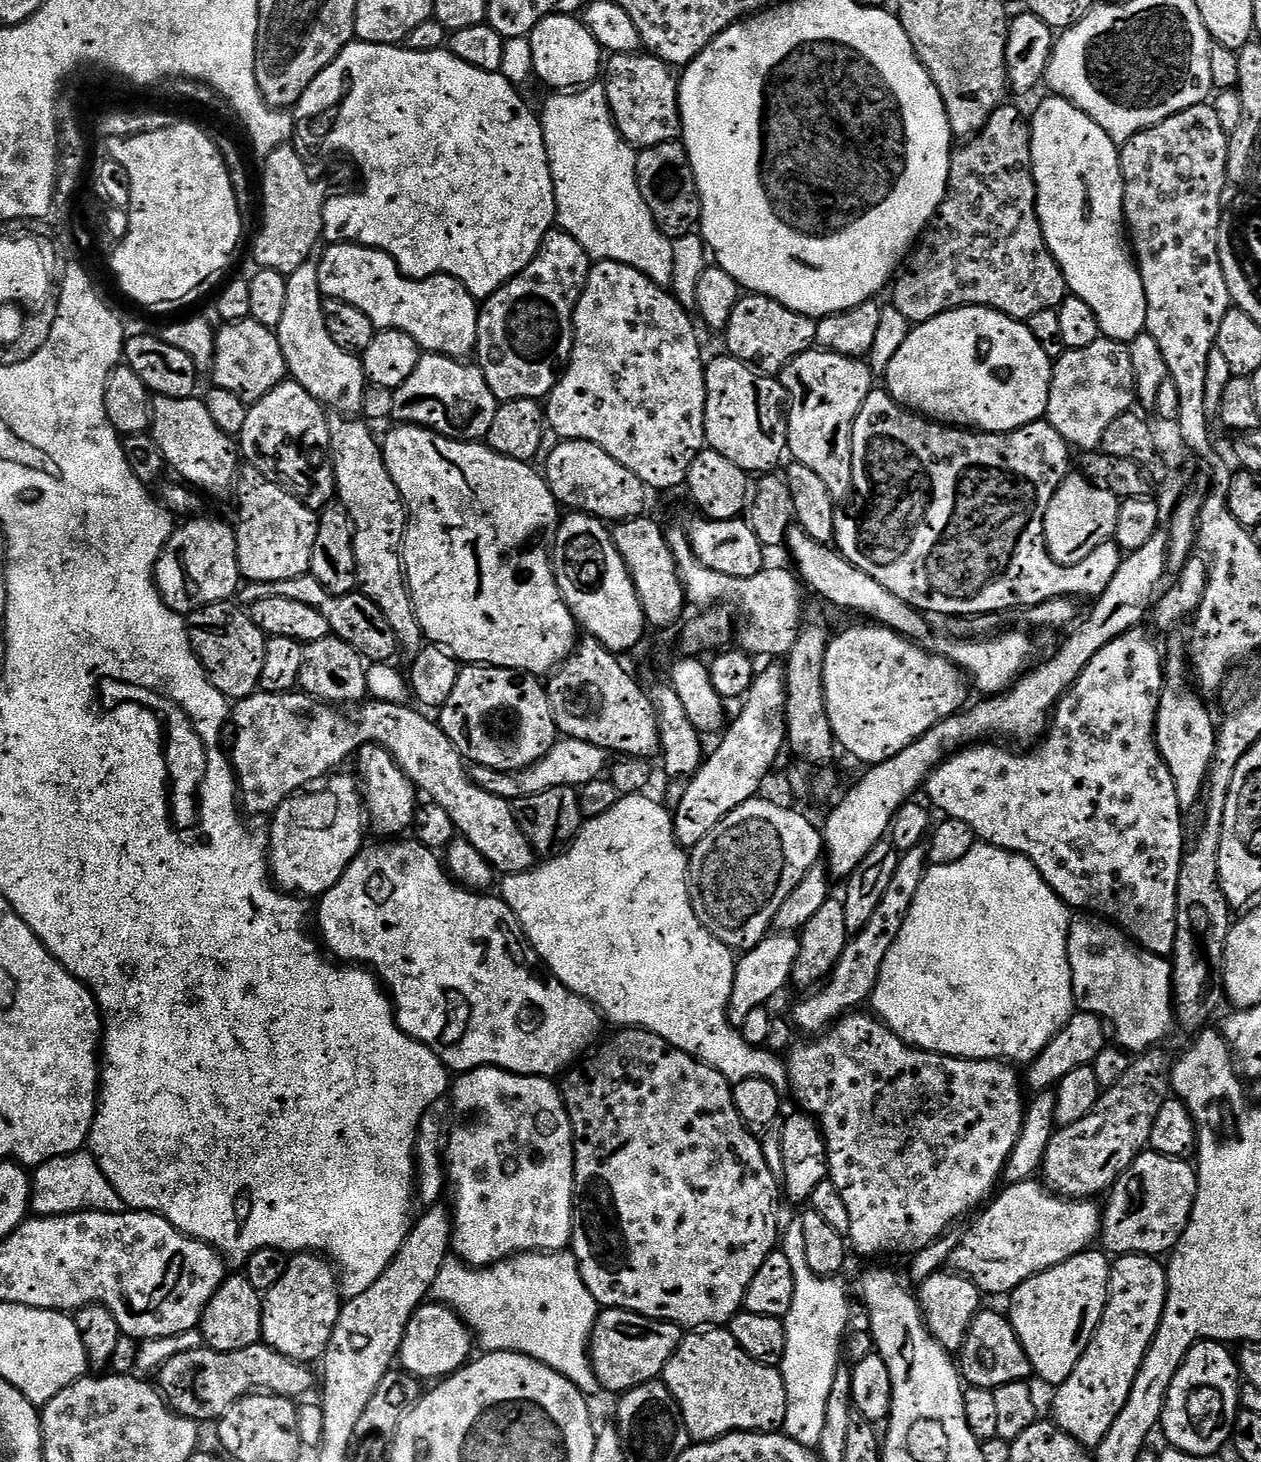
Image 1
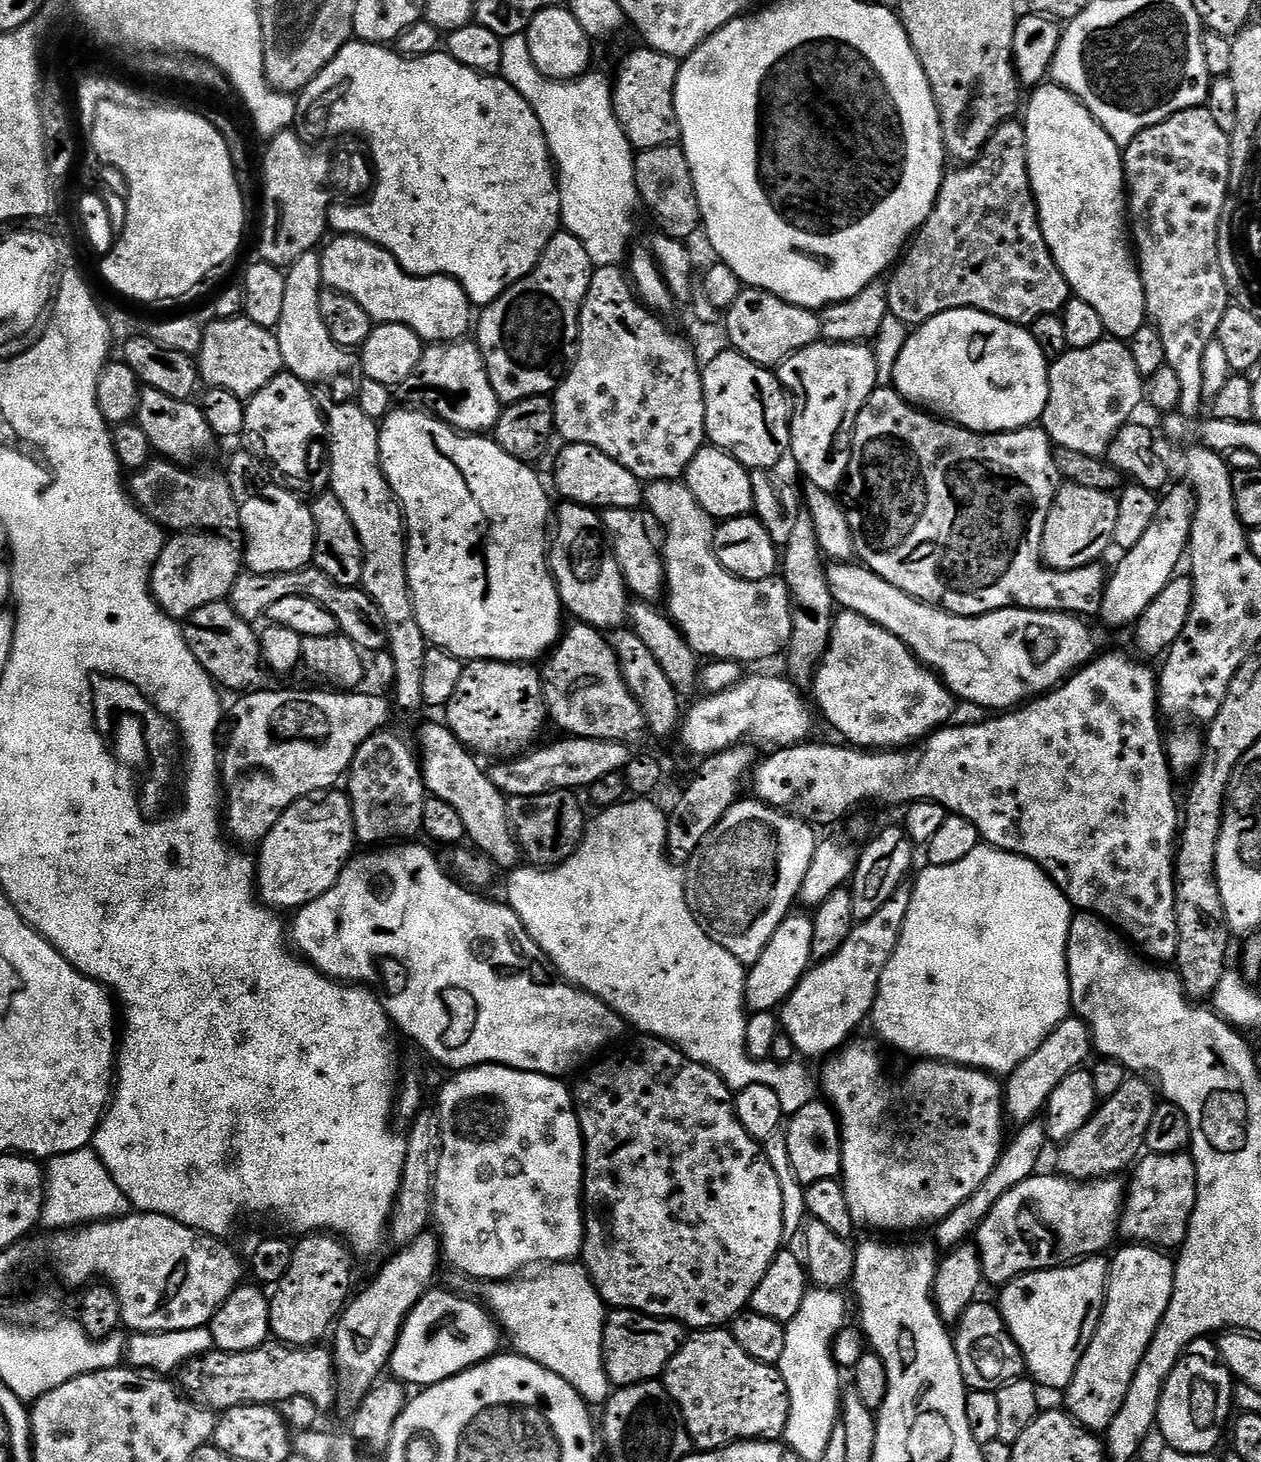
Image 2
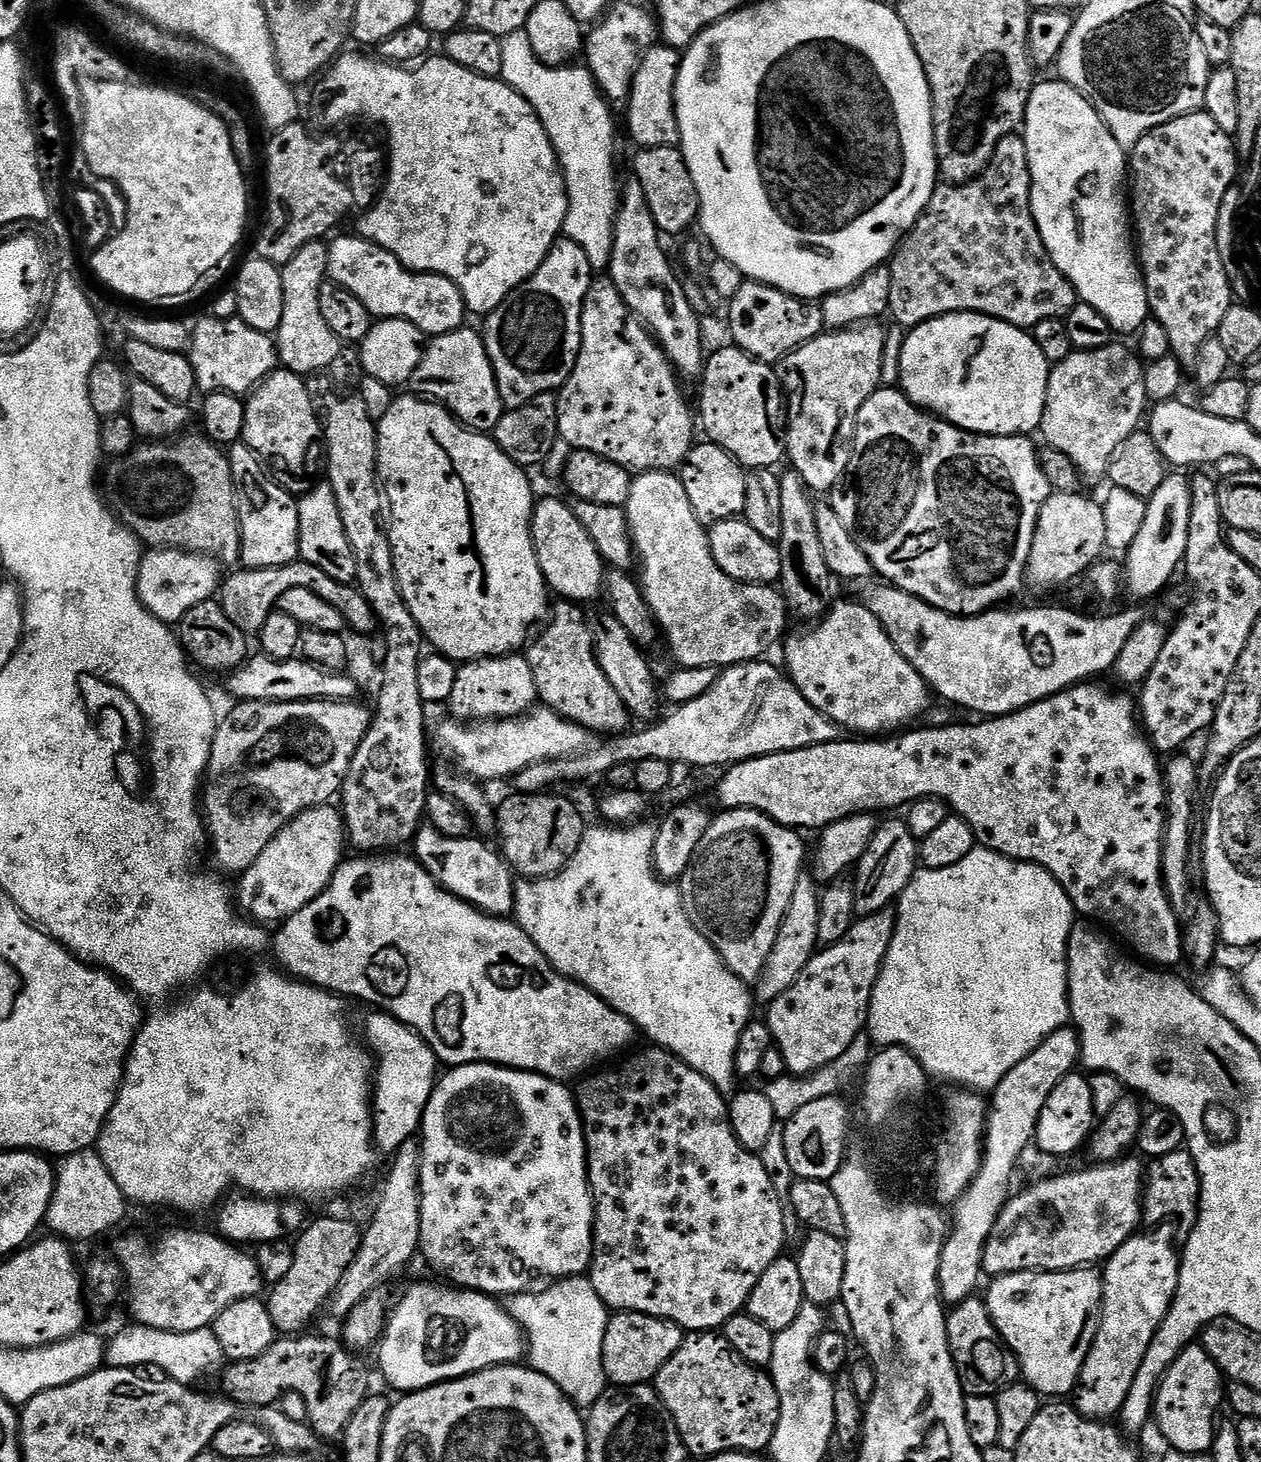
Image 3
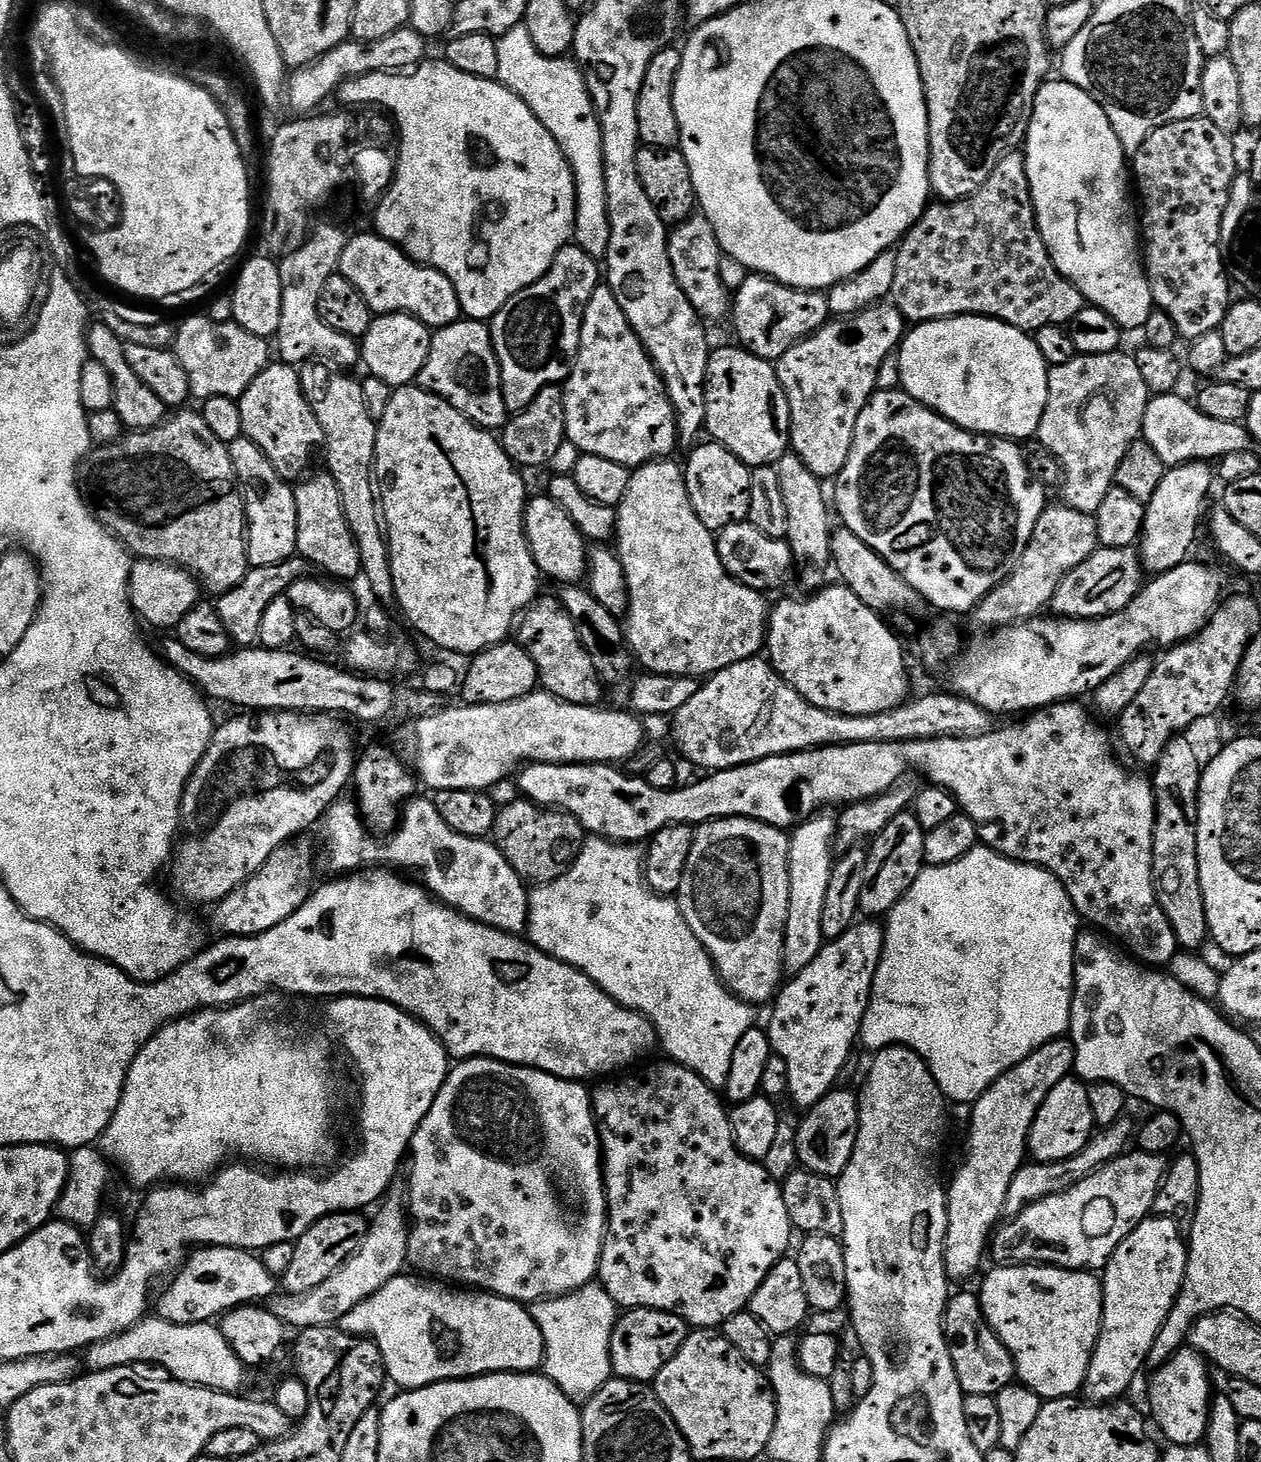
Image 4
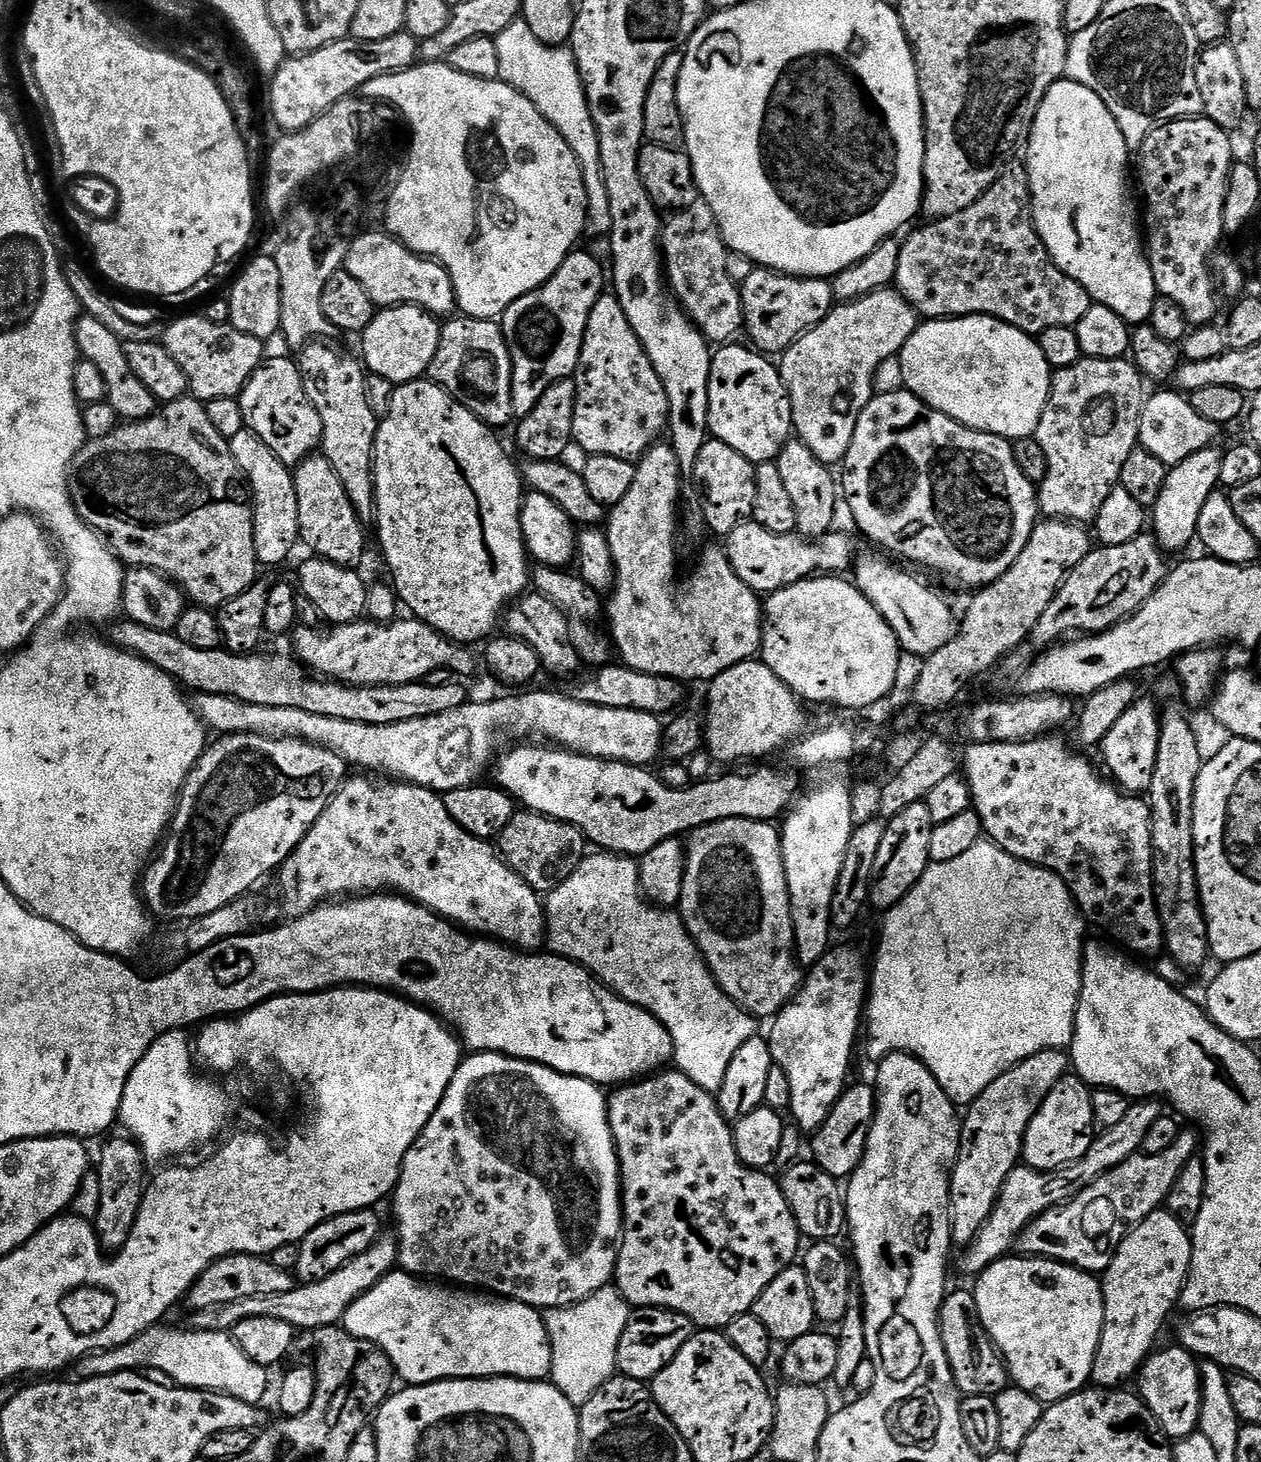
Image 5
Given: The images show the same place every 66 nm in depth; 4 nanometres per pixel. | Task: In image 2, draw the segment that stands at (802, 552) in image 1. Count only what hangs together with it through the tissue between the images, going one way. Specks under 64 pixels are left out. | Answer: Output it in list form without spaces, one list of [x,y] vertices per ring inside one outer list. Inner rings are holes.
[[[832,562],[826,568],[828,574],[828,585],[830,586],[830,594],[836,599],[837,605],[845,612],[854,612],[862,614],[862,618],[866,618],[870,622],[874,622],[878,626],[882,626],[890,634],[894,634],[894,638],[898,638],[906,645],[912,653],[916,655],[917,660],[926,668],[931,668],[941,680],[947,684],[953,696],[964,700],[968,704],[977,704],[980,708],[996,708],[992,710],[1012,710],[1017,706],[1023,705],[1025,702],[1031,701],[1033,698],[1039,697],[1041,694],[1047,694],[1053,688],[1064,683],[1069,676],[1073,675],[1077,670],[1084,667],[1093,659],[1094,653],[1097,651],[1096,644],[1092,641],[1092,632],[1087,628],[1085,621],[1075,614],[1066,612],[1035,612],[1029,608],[1003,608],[997,612],[988,612],[984,616],[959,616],[953,612],[948,612],[945,608],[938,608],[931,604],[924,604],[918,598],[914,598],[910,594],[906,594],[906,590],[898,590],[898,586],[894,586],[890,582],[886,582],[886,578],[882,578],[878,574],[874,574],[869,568],[864,567],[859,562]]]

